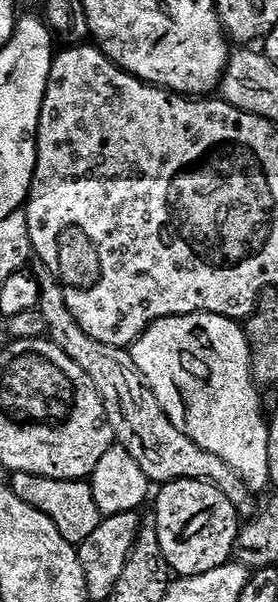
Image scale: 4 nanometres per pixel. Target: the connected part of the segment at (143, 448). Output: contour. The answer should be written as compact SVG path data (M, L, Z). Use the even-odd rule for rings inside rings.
M44 274L41 282L43 289L38 311L43 313L48 321L47 335L51 342L56 343L66 355L73 357L73 361L77 361L77 365L81 365L81 369L85 369L85 373L93 380L96 389L99 390L99 394L103 396L107 404L107 420L113 425L116 440L134 457L137 465L141 465L141 469L147 474L148 480L152 484L162 485L172 483L174 479L201 479L205 483L213 483L221 490L230 492L232 490L231 479L233 480L231 466L225 461L221 461L221 457L213 457L213 453L201 449L192 439L185 437L174 427L167 414L161 409L157 397L151 392L147 378L135 368L130 350L105 345L101 341L89 337L89 333L85 333L85 329L81 329L81 325L73 317L73 313L65 301L63 284L60 283L56 275Z

